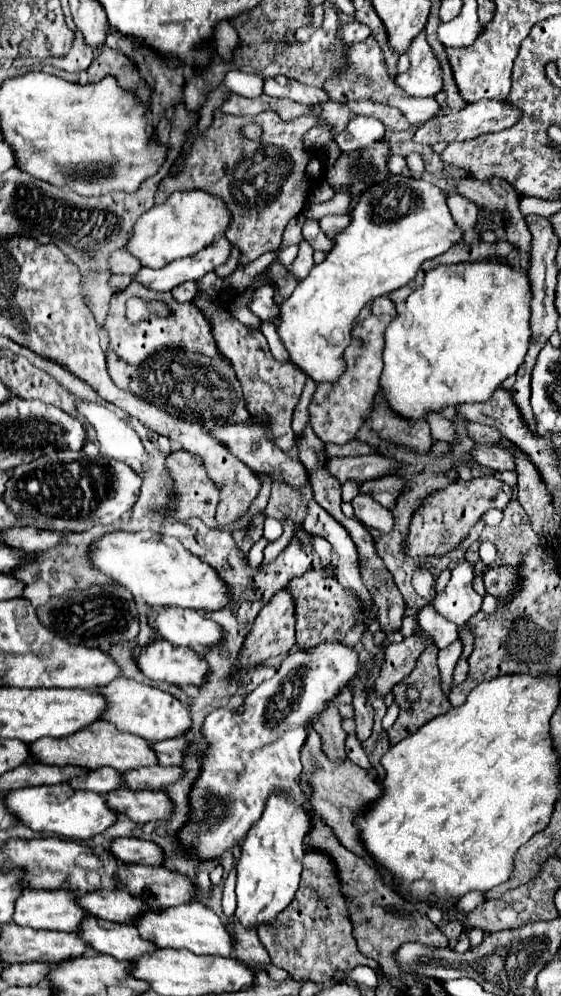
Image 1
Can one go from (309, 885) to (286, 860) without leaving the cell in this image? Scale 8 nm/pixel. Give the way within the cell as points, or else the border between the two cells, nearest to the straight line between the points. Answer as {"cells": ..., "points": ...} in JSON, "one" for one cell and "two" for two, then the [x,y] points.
{"cells":"two","points":[[271,924],[276,921],[278,914],[281,914],[282,910],[285,910],[294,901],[303,872],[303,859],[306,847]]}

